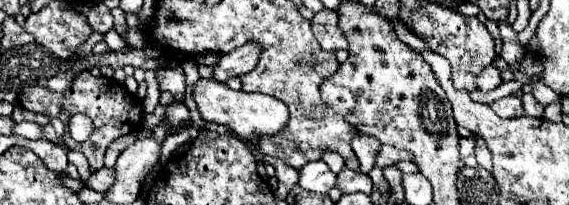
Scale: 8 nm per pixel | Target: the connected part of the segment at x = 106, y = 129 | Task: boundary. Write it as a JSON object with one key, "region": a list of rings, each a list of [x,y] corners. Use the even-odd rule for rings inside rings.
{"region":[[[81,71],[73,77],[73,85],[63,91],[63,93],[53,93],[45,87],[29,87],[29,89],[21,89],[19,93],[19,103],[29,109],[29,111],[35,111],[35,113],[41,113],[41,115],[49,115],[49,117],[59,117],[63,121],[65,128],[63,133],[63,141],[69,149],[77,149],[77,151],[83,151],[83,143],[77,143],[71,138],[68,129],[69,117],[75,115],[75,113],[87,113],[93,123],[95,123],[95,131],[93,135],[89,137],[89,143],[91,143],[91,155],[85,155],[89,165],[93,169],[101,169],[103,167],[103,155],[105,155],[105,149],[109,147],[111,141],[115,141],[117,137],[125,135],[125,133],[133,133],[133,131],[139,131],[143,127],[143,105],[141,101],[137,101],[135,95],[131,95],[121,83],[117,83],[115,79],[109,79],[109,77],[95,77],[91,75],[89,71]]]}

